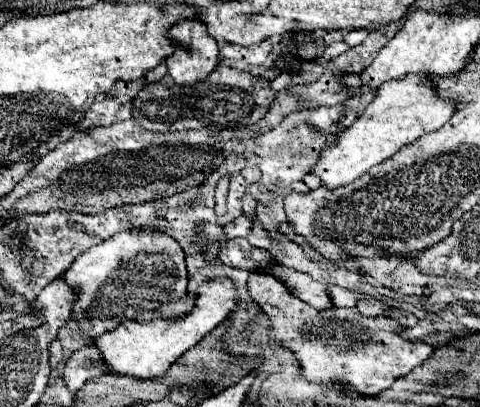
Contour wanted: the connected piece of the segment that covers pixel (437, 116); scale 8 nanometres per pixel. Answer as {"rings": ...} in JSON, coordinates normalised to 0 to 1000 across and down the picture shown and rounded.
{"rings":[[[852,184],[831,199],[810,199],[785,224],[781,243],[744,287],[744,297],[727,317],[719,317],[694,351],[677,356],[656,410],[648,410],[644,425],[665,435],[669,455],[681,464],[727,455],[756,425],[765,425],[777,405],[794,400],[810,381],[823,381],[831,361],[860,351],[869,337],[927,307],[940,283],[944,258],[902,229],[902,204],[894,194]]]}

